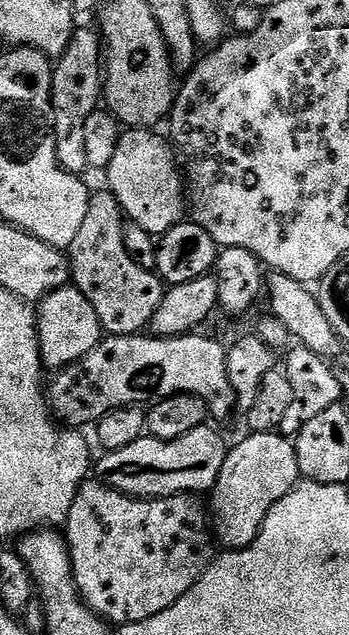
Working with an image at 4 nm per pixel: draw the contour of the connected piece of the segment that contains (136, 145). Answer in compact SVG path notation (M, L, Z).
M131 127L124 130L105 174L109 179L108 188L120 201L126 216L154 237L160 237L184 220L187 213L187 185L173 145L166 138L164 140L151 131L154 130L147 127Z

